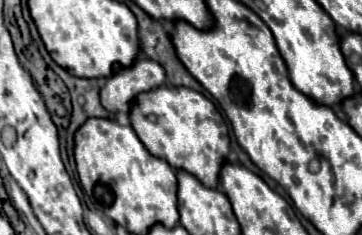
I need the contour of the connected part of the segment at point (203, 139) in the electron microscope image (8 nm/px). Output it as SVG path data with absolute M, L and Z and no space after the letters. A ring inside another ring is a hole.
M162 85L138 95L138 101L130 109L130 121L138 139L154 157L166 161L172 169L192 173L210 189L218 187L220 169L230 153L230 137L224 117L210 99L186 87L170 89ZM150 115L154 115L154 123Z

